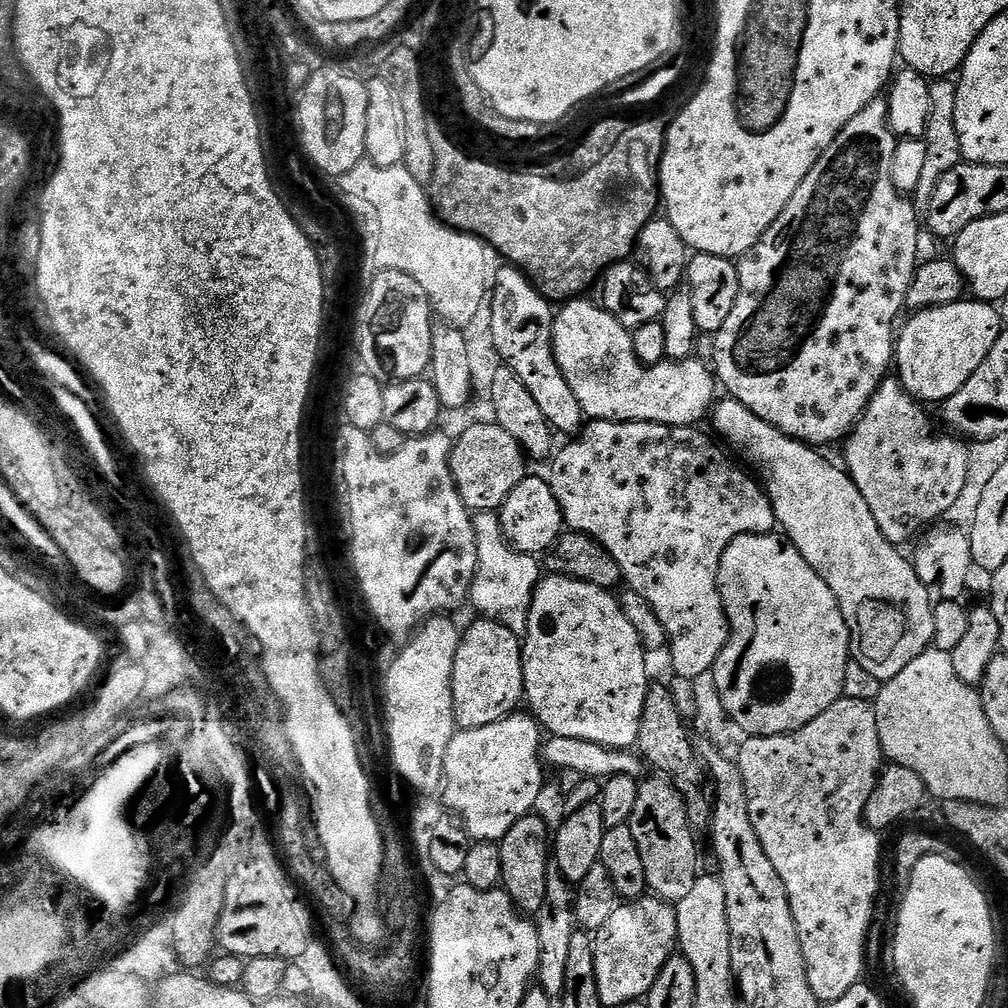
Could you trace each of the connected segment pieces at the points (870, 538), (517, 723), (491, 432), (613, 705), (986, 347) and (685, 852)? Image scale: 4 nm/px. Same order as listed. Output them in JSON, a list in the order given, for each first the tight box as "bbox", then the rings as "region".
[{"bbox":[710,398,934,682],"region":[[[731,398],[721,399],[710,413],[711,420],[716,427],[715,435],[729,449],[737,448],[744,452],[745,458],[756,467],[755,475],[766,485],[768,497],[774,506],[776,523],[783,535],[830,586],[852,636],[851,651],[855,663],[862,665],[869,674],[874,674],[874,678],[882,682],[902,674],[902,670],[906,670],[914,658],[933,647],[934,596],[922,579],[918,578],[913,561],[907,555],[904,557],[900,553],[901,549],[882,534],[874,514],[870,514],[870,506],[866,506],[866,498],[862,498],[851,476],[843,467],[835,468],[826,457],[819,456],[816,453],[819,451],[813,445],[795,440],[793,436],[770,426],[770,422],[762,422],[762,418],[746,410],[742,402]]]},{"bbox":[442,714,545,842],"region":[[[513,714],[481,728],[465,728],[452,737],[444,759],[442,800],[453,813],[460,816],[473,841],[499,842],[518,822],[529,815],[544,788],[545,765],[542,763],[542,728],[531,715]]]},{"bbox":[450,422,529,513],"region":[[[495,422],[472,424],[459,437],[455,437],[450,458],[450,470],[456,483],[458,494],[468,511],[499,513],[500,507],[510,498],[514,486],[529,475],[529,461],[522,446],[515,438],[506,434],[502,426]]]},{"bbox":[522,574,650,750],"region":[[[548,574],[537,584],[532,594],[532,604],[529,606],[528,628],[522,637],[522,651],[524,654],[524,695],[529,704],[531,715],[545,729],[549,728],[552,736],[562,738],[578,738],[586,742],[601,744],[607,748],[628,750],[636,744],[638,730],[642,726],[642,706],[646,706],[646,694],[650,687],[648,680],[648,660],[645,648],[638,636],[637,630],[630,626],[626,616],[620,609],[619,599],[611,591],[588,584],[586,581],[572,579],[568,576]]]},{"bbox":[894,298,1002,400],"region":[[[965,298],[957,304],[922,308],[911,315],[908,325],[899,329],[894,344],[895,375],[915,400],[949,400],[970,382],[970,374],[982,366],[999,338],[1002,331],[999,311],[991,303]]]},{"bbox":[627,778,698,902],"region":[[[664,778],[656,779],[660,780],[640,780],[638,803],[635,804],[634,814],[630,814],[627,824],[642,854],[648,892],[659,899],[678,902],[686,898],[686,893],[694,887],[698,875],[697,833],[688,820],[688,807],[684,805],[684,798],[675,784]]]}]

